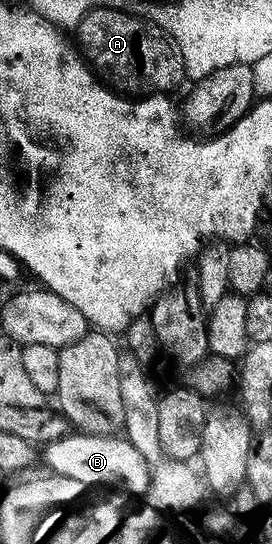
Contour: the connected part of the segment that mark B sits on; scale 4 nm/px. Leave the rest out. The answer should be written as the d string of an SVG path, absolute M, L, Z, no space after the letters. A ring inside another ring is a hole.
M69 433L62 441L54 441L43 448L44 463L53 476L78 481L87 489L94 487L121 487L132 495L147 496L151 485L151 469L126 437Z

